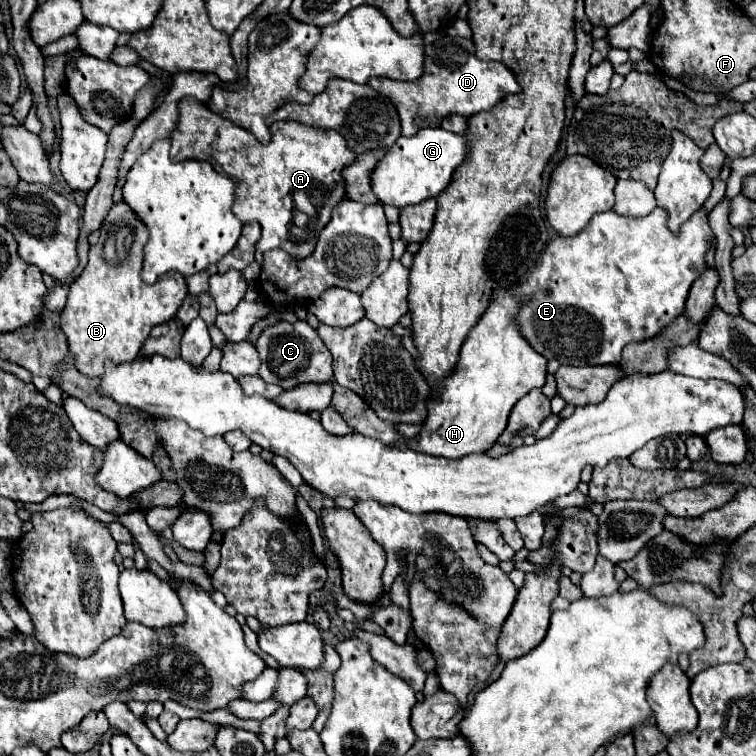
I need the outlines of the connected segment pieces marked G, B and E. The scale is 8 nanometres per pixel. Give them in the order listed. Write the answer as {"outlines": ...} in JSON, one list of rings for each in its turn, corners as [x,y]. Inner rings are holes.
{"outlines":[[[[441,127],[419,129],[419,133],[413,137],[399,137],[379,161],[379,165],[371,171],[371,189],[379,203],[399,209],[437,197],[449,185],[451,175],[455,167],[465,159],[467,149],[469,147],[465,135],[455,135]]],[[[125,203],[113,205],[113,209],[105,217],[103,227],[99,231],[101,231],[101,239],[97,245],[93,245],[89,249],[89,263],[83,269],[83,273],[79,275],[79,279],[75,279],[75,283],[71,285],[67,305],[61,311],[61,331],[67,337],[69,353],[73,355],[75,367],[89,379],[103,375],[105,361],[113,361],[115,365],[133,361],[137,357],[141,345],[149,337],[149,331],[155,325],[161,325],[161,323],[167,323],[169,319],[173,319],[177,309],[181,307],[183,299],[187,297],[185,277],[175,271],[165,273],[153,285],[141,281],[139,273],[141,273],[141,265],[143,265],[143,247],[149,239],[149,233],[147,233],[147,227],[141,223],[141,219]]],[[[653,209],[645,217],[623,217],[613,211],[597,213],[589,225],[573,237],[555,237],[541,253],[527,281],[515,289],[515,297],[527,295],[515,313],[515,325],[523,339],[545,359],[559,359],[561,365],[615,365],[623,347],[631,341],[643,341],[657,335],[667,323],[685,309],[685,299],[699,269],[705,267],[705,253],[713,237],[707,227],[707,215],[697,211],[675,237],[665,227],[667,213]]]]}

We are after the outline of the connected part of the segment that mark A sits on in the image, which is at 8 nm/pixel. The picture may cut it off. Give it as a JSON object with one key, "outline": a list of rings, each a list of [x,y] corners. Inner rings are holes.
{"outline":[[[185,97],[179,101],[179,119],[171,133],[171,159],[209,161],[215,171],[227,175],[231,181],[237,183],[237,201],[233,203],[233,213],[243,223],[257,221],[261,225],[261,239],[257,241],[256,250],[265,253],[271,249],[283,249],[293,257],[307,257],[315,249],[319,231],[329,223],[333,207],[345,199],[341,167],[347,167],[355,159],[355,155],[347,151],[347,145],[343,143],[343,137],[337,131],[313,129],[309,125],[299,125],[297,121],[277,121],[269,127],[269,131],[271,143],[261,145],[249,131],[209,111],[205,103],[193,97]],[[295,209],[305,211],[309,217],[295,217]]]}

